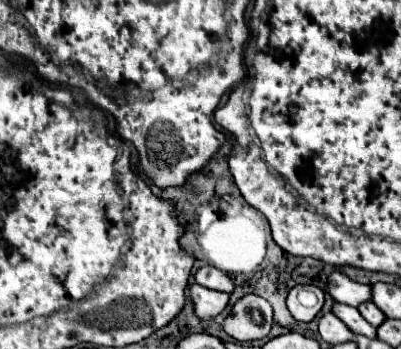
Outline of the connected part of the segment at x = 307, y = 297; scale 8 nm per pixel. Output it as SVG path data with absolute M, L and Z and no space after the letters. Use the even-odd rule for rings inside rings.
M298 285L290 289L286 305L294 319L312 321L324 305L324 291L316 285Z

